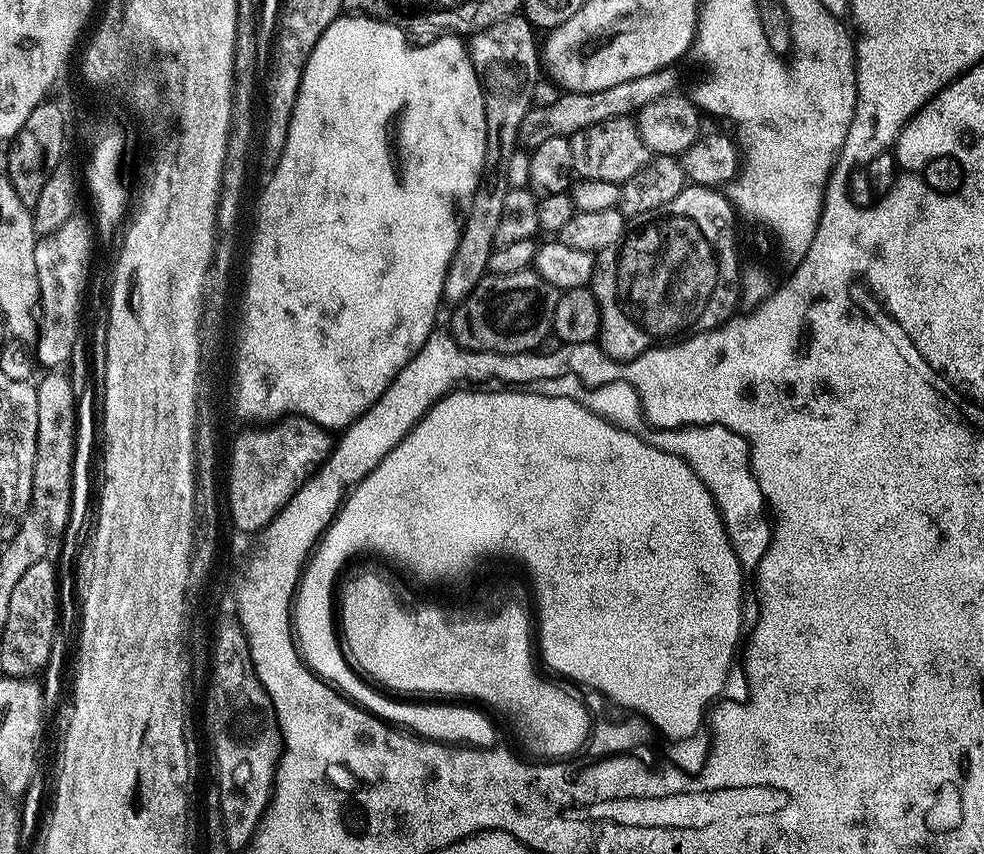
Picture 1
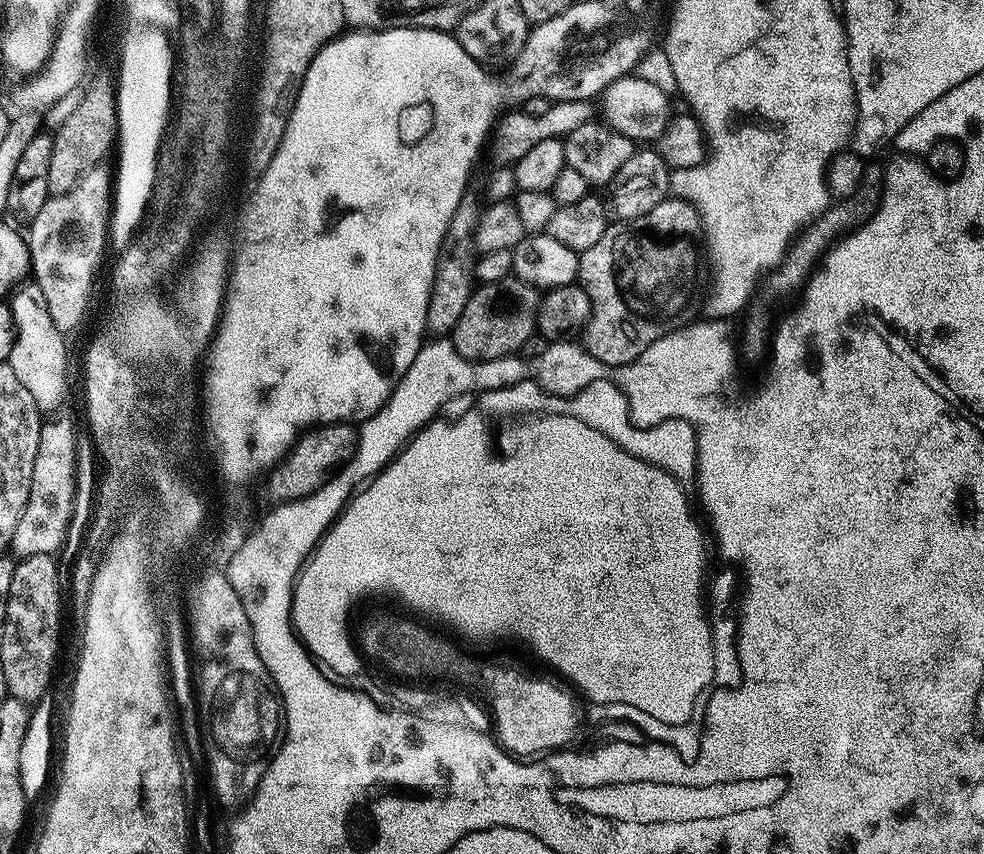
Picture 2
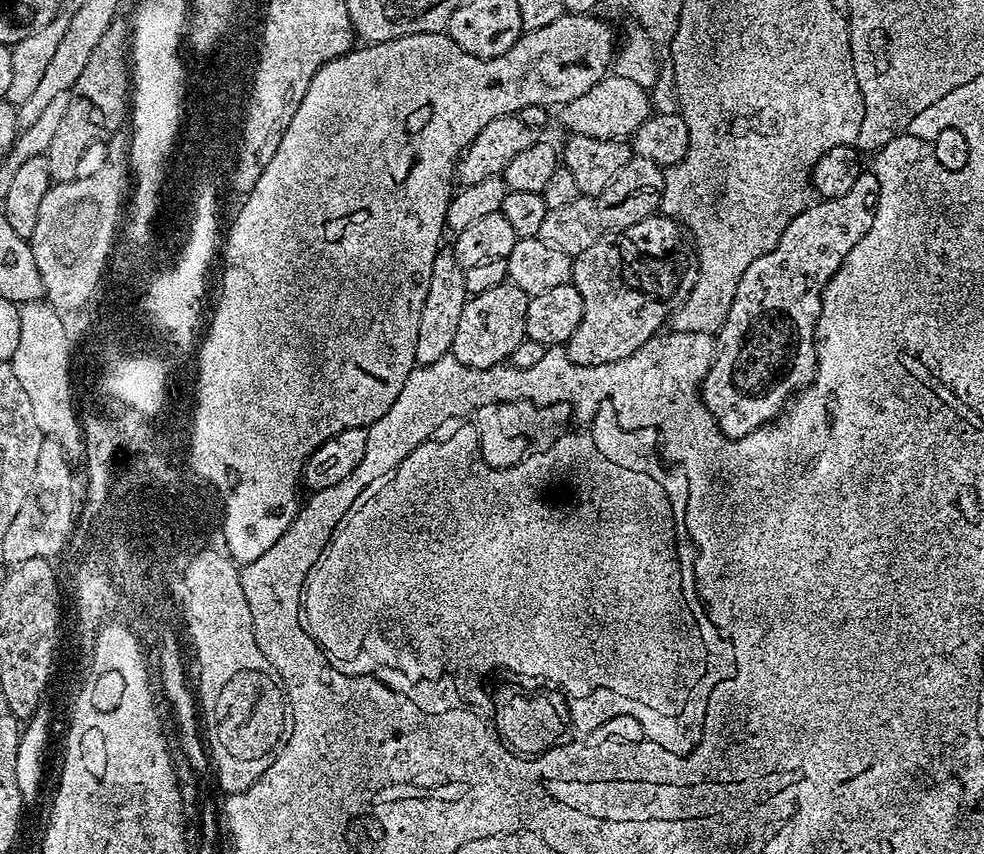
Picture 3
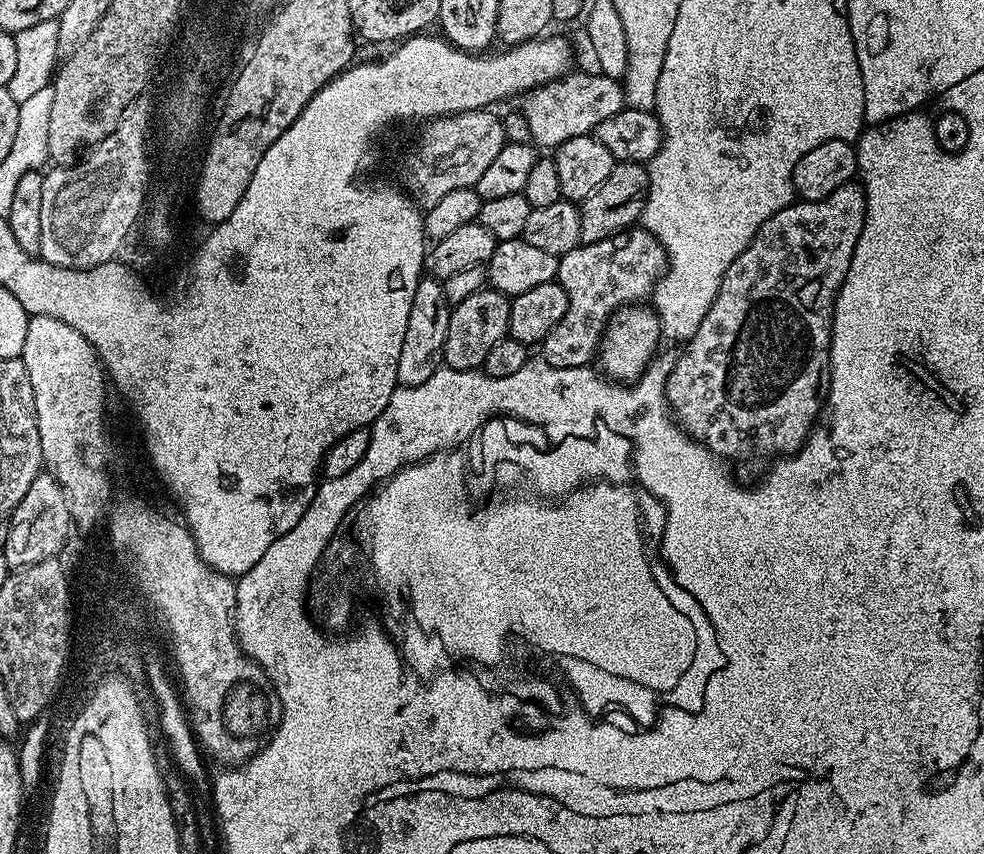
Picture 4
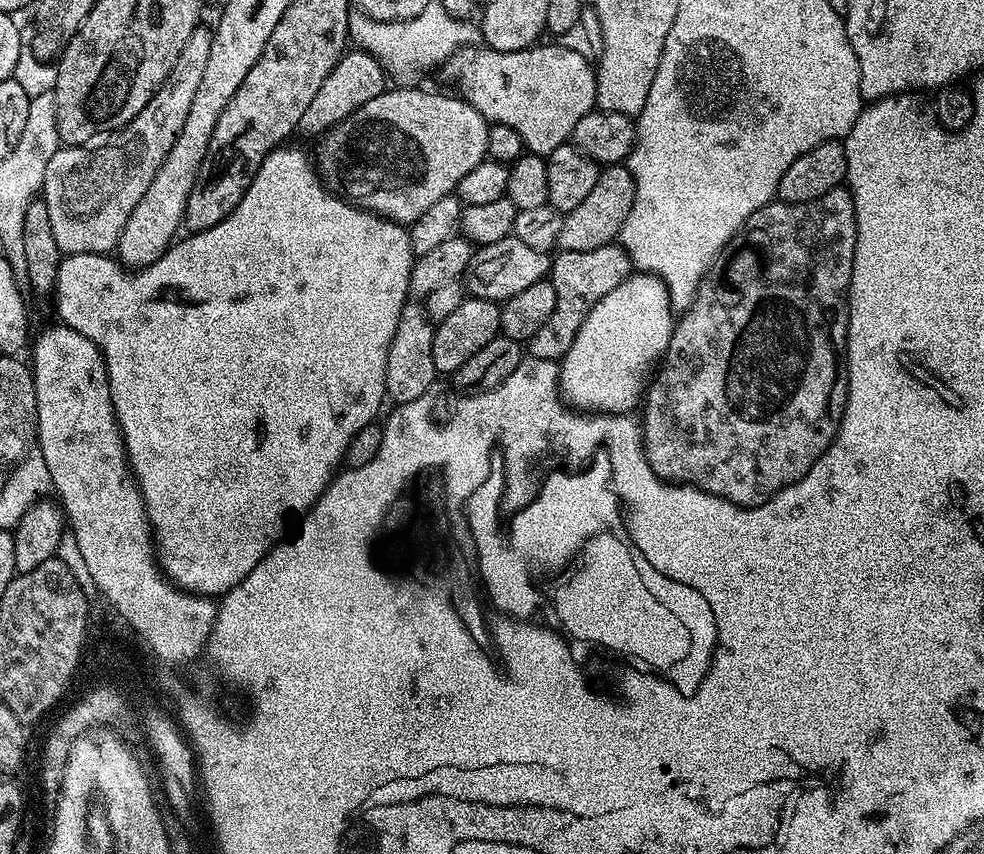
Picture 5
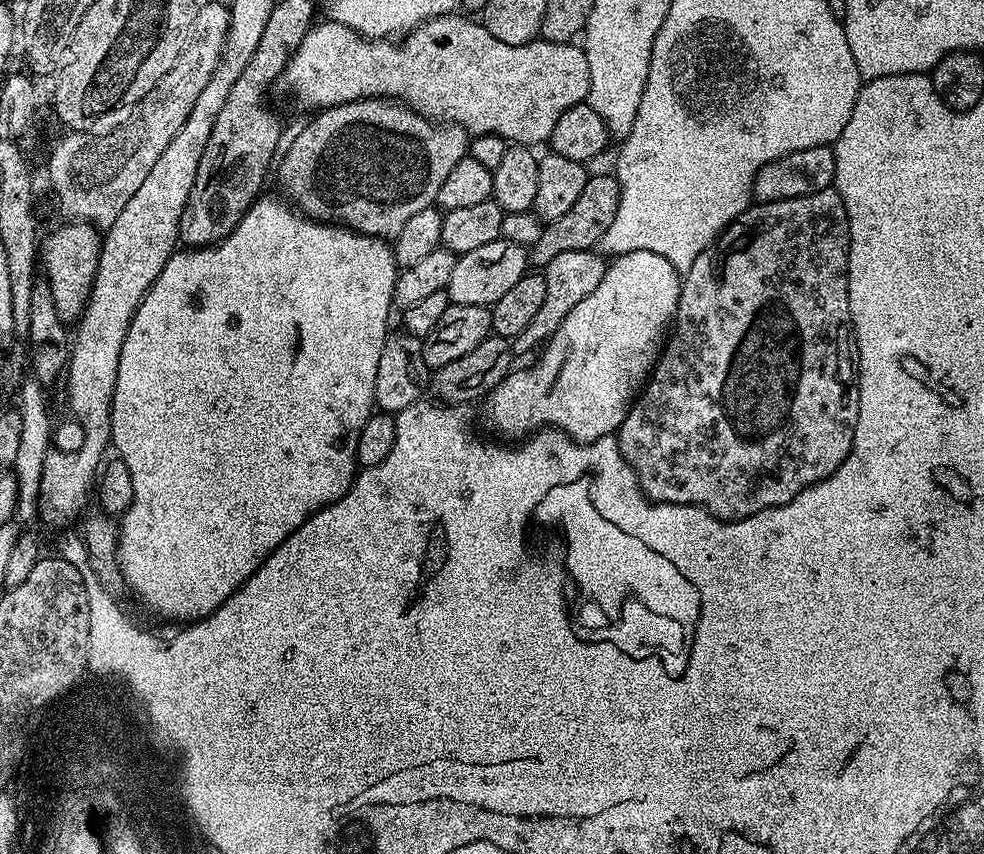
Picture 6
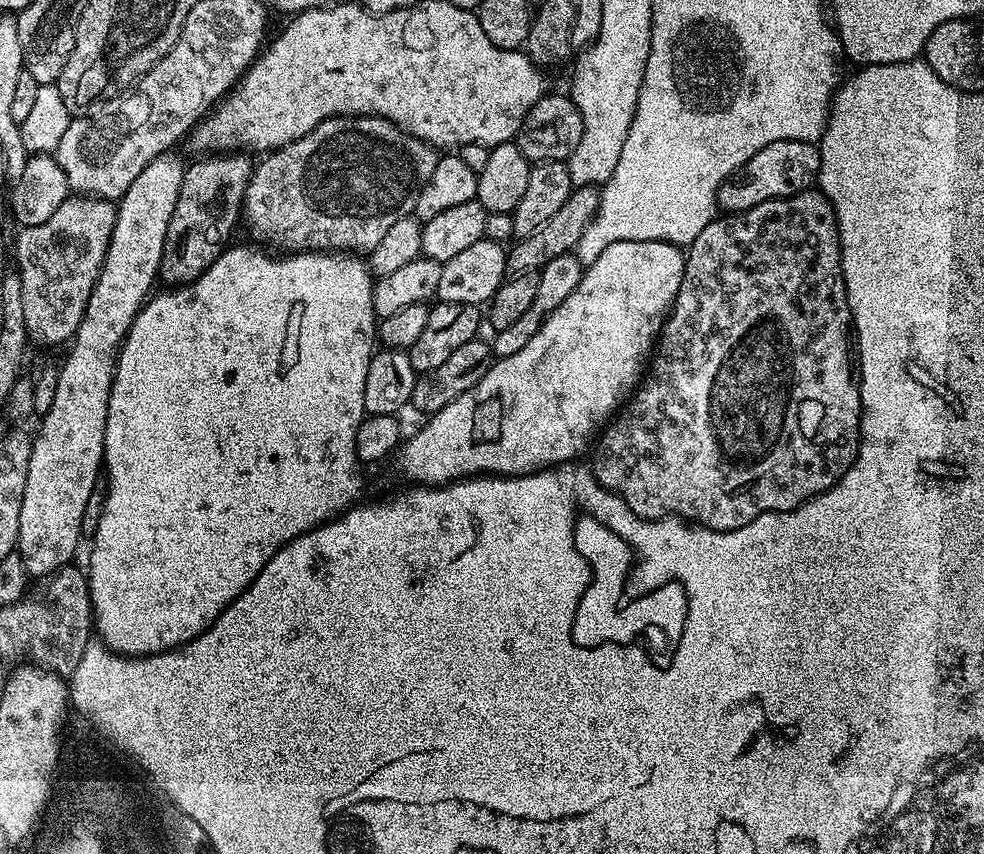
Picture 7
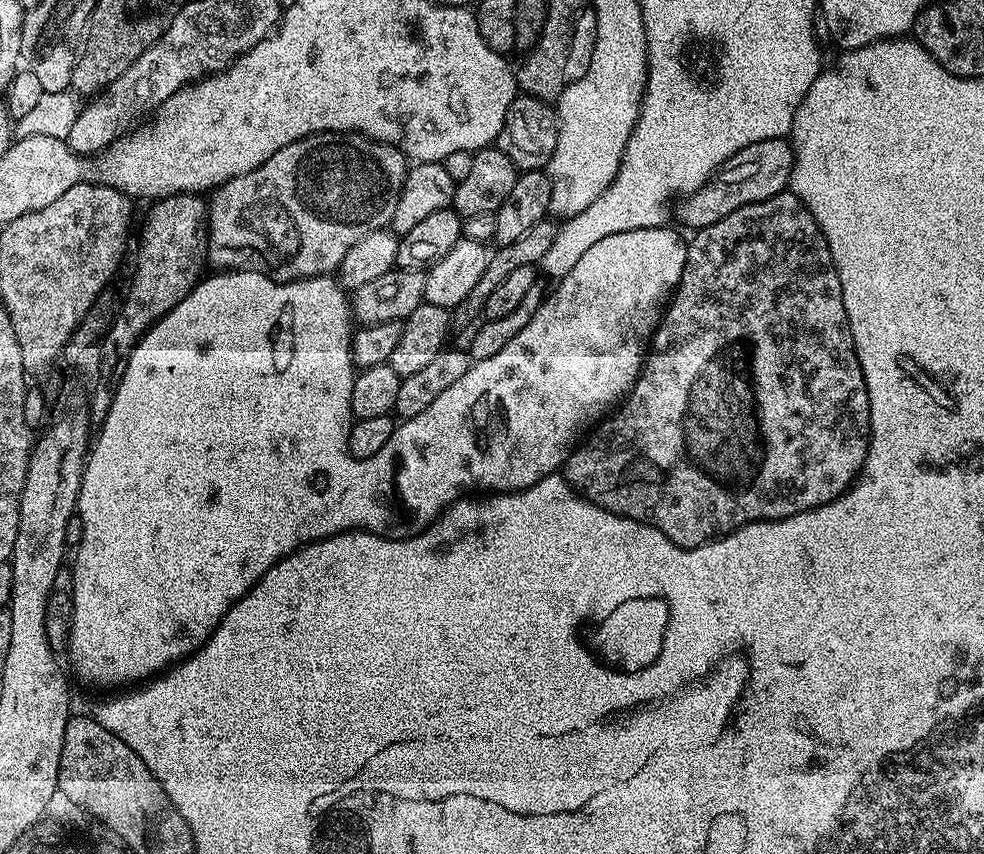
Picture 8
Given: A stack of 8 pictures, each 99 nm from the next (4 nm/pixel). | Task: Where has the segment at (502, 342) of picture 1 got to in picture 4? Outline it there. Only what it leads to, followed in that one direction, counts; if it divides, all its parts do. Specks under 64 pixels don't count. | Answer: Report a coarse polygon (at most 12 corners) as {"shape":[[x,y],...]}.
{"shape":[[491,286],[452,308],[444,364],[483,369],[508,336],[511,299]]}

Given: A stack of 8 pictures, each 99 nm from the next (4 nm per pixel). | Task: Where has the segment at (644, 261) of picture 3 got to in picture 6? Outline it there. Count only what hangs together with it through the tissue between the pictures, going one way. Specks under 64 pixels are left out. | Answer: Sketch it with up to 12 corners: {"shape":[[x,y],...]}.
{"shape":[[558,254],[542,272],[546,298],[513,353],[539,349],[604,277],[605,257]]}

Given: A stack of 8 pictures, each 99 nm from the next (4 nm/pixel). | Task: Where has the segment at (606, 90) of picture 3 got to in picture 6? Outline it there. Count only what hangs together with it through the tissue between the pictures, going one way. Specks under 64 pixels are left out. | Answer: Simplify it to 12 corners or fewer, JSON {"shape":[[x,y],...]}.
{"shape":[[429,16],[313,23],[278,78],[304,108],[387,98],[514,144],[585,103],[583,47]]}

